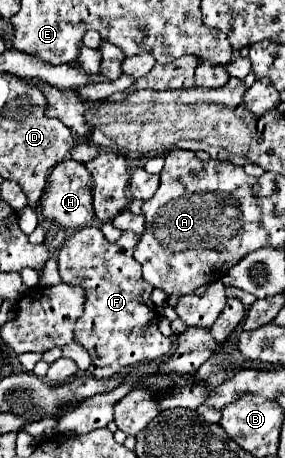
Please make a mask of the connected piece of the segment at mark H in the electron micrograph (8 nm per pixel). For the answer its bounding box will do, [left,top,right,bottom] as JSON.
[40,159,94,225]

